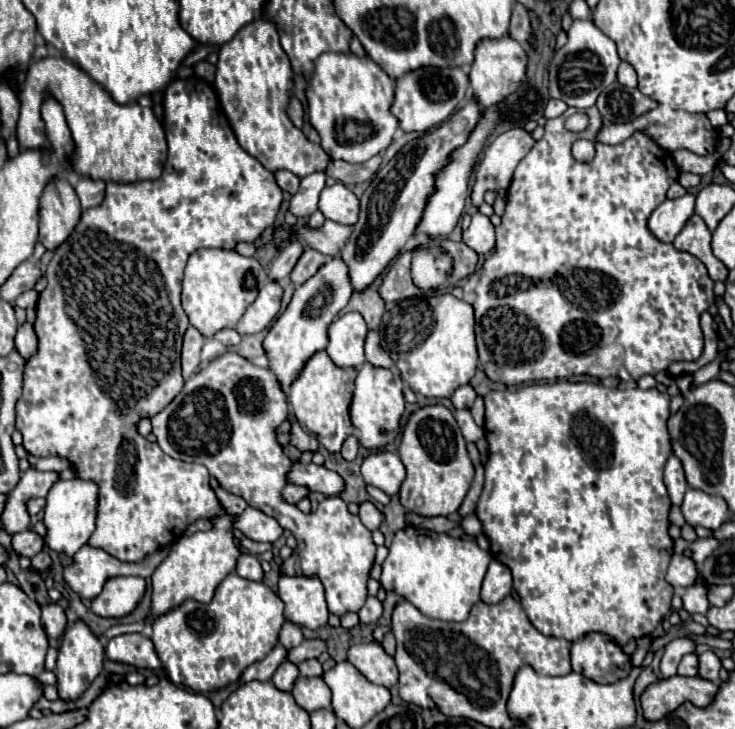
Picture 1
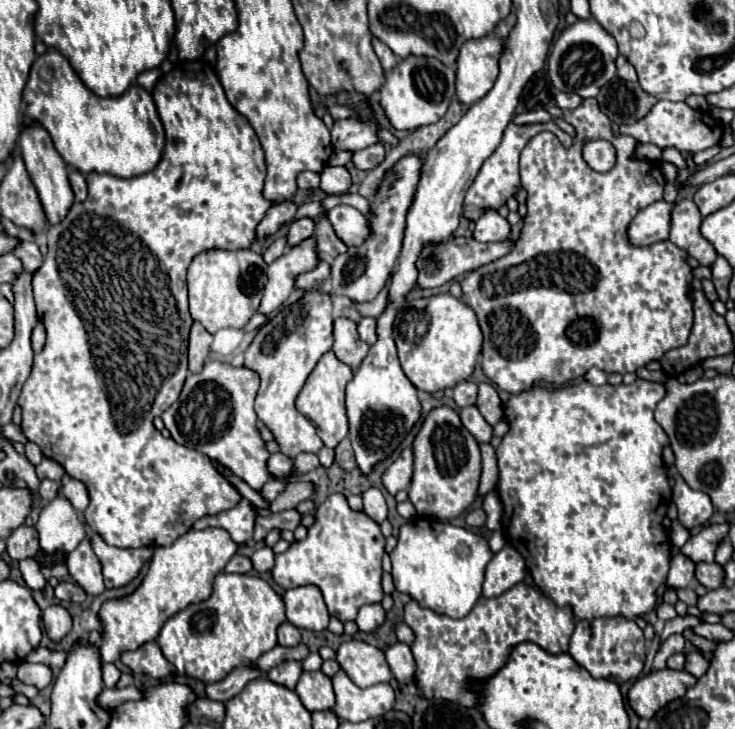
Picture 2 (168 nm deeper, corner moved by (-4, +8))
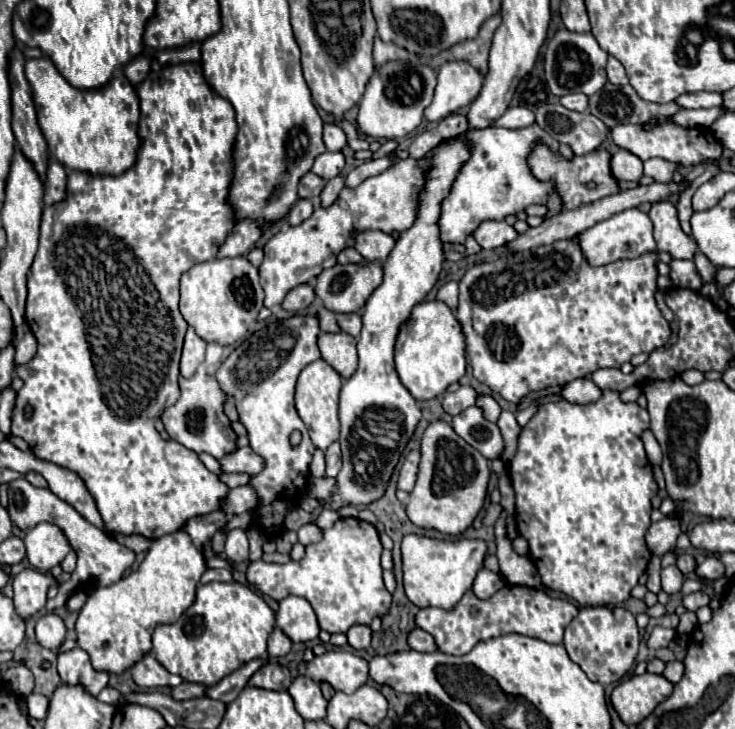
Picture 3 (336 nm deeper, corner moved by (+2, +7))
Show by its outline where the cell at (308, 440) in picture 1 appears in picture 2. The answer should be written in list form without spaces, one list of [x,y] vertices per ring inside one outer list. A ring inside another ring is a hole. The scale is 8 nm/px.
[[[321,285],[317,289],[305,291],[301,301],[281,309],[271,321],[267,321],[245,351],[245,367],[261,375],[261,387],[255,399],[257,417],[273,431],[281,451],[289,457],[295,457],[301,451],[317,453],[323,447],[315,425],[295,409],[295,397],[299,395],[305,379],[321,355],[333,347],[331,311],[331,295]]]

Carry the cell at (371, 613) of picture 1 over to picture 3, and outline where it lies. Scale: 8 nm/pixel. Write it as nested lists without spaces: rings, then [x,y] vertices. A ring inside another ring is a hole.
[[[353,626],[347,632],[347,638],[349,638],[349,646],[355,648],[355,650],[369,648],[369,644],[371,644],[371,628],[369,626]]]

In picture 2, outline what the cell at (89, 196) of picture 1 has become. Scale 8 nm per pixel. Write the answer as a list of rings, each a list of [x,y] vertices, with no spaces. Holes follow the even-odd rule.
[[[71,169],[69,171],[69,181],[71,181],[71,187],[73,187],[75,199],[77,201],[85,201],[85,197],[87,197],[87,181],[85,181],[85,175],[79,173],[77,169]]]

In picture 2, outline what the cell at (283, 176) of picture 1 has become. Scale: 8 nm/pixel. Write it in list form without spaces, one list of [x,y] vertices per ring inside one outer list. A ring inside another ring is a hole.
[[[313,171],[299,173],[297,185],[299,185],[299,189],[317,189],[319,187],[319,173],[313,173]]]

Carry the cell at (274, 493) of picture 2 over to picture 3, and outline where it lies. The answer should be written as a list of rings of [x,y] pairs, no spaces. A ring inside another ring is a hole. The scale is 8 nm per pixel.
[[[237,486],[237,488],[229,488],[227,498],[223,498],[221,510],[235,516],[235,514],[255,510],[255,506],[257,506],[255,490],[251,486]]]

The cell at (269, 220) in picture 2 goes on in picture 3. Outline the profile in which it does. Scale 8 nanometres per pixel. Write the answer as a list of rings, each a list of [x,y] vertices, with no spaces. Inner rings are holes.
[[[243,220],[243,222],[235,224],[231,234],[227,234],[223,246],[219,246],[219,254],[215,258],[245,256],[255,246],[259,236],[263,234],[263,230],[259,226],[261,226],[261,222],[253,222],[253,220]]]

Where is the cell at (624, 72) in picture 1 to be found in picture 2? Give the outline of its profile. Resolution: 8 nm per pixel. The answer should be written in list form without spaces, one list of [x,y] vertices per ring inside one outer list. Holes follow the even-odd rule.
[[[623,55],[617,57],[617,75],[625,81],[637,81],[637,73],[635,73],[633,65]]]

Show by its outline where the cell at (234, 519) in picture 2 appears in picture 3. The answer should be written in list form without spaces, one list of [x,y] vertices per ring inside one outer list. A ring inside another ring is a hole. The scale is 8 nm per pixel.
[[[229,530],[225,542],[225,554],[227,560],[231,560],[233,564],[241,564],[249,560],[249,542],[245,530]]]

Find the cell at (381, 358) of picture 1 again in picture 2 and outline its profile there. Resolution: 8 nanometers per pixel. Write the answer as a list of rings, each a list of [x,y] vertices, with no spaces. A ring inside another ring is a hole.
[[[363,317],[359,321],[359,335],[365,343],[373,345],[373,341],[377,341],[377,321],[373,317]]]

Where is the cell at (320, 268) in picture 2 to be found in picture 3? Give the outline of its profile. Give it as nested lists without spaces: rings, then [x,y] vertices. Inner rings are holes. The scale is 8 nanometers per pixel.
[[[301,284],[301,286],[295,286],[287,298],[283,300],[283,308],[289,310],[289,312],[301,312],[305,310],[311,302],[315,300],[315,292],[309,284]]]

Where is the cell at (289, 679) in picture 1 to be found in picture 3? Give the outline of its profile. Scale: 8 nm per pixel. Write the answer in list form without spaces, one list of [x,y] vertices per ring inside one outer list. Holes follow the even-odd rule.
[[[271,662],[271,664],[265,664],[261,666],[249,680],[251,686],[257,686],[257,688],[265,688],[265,690],[287,690],[291,686],[291,674],[285,666],[277,664],[277,662]]]

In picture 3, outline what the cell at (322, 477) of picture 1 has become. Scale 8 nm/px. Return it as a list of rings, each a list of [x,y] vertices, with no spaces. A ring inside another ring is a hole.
[[[249,446],[235,448],[227,458],[219,460],[221,472],[239,472],[239,474],[257,474],[263,470],[263,458],[257,456]]]

